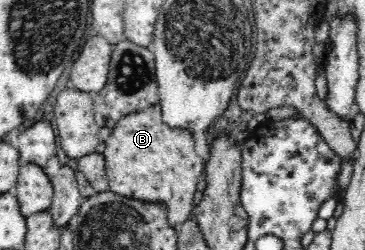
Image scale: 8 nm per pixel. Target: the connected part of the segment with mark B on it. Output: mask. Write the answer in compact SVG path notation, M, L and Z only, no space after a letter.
M159 103L150 106L147 110L128 114L120 119L112 128L110 137L106 140L105 171L108 177L109 190L113 193L132 198L138 201L163 203L168 212L168 220L172 228L178 228L182 222L192 217L194 194L196 186L202 178L205 164L196 153L193 134L188 130L171 128L161 116Z

